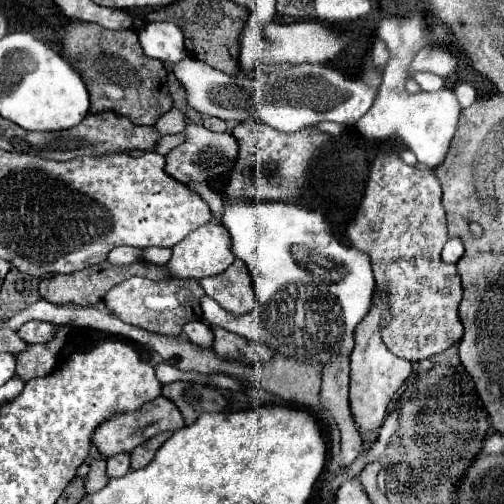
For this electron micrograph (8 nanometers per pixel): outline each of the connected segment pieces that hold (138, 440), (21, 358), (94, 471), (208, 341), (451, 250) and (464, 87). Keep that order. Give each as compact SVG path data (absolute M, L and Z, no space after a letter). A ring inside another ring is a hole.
M160 396L154 402L148 402L142 410L138 410L134 414L114 416L112 420L106 420L102 426L98 426L98 430L94 432L94 446L104 456L114 456L120 452L132 452L136 446L144 444L146 440L150 440L162 432L176 432L180 428L184 428L184 418L182 418L178 406L174 402L170 402L168 398Z
M56 326L56 334L46 344L28 344L24 352L18 354L18 366L16 374L28 382L30 378L50 374L56 366L56 356L60 348L64 346L66 334L72 330L72 326Z
M96 460L90 464L90 474L86 476L86 494L96 492L98 488L102 490L108 484L108 474L106 474L106 462L104 460Z
M204 322L184 324L184 334L192 344L196 344L200 348L212 348L212 344L214 344L214 332Z
M448 238L448 242L444 244L444 252L442 252L442 260L444 262L458 262L464 254L464 246L460 238Z
M458 82L458 102L462 108L468 108L476 100L476 90L468 82Z

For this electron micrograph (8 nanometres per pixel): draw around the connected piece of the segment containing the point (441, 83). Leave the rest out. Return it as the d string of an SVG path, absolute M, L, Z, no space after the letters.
M420 72L420 74L416 74L416 82L426 92L436 92L436 90L446 88L446 80L440 78L440 76L436 76L436 74L424 74L424 72Z

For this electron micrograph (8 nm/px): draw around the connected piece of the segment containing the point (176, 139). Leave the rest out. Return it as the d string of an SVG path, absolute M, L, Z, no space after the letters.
M174 134L174 136L164 136L160 142L158 142L158 146L156 146L156 152L158 154L162 154L162 156L166 156L172 148L176 148L178 144L182 144L186 140L186 134Z

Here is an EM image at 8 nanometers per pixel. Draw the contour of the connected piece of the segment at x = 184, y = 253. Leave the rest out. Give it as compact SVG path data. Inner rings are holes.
M214 220L204 224L202 228L196 228L192 234L188 234L182 242L178 242L172 248L172 258L168 262L168 270L176 276L176 278L206 278L206 276L214 276L224 272L232 262L236 260L234 252L232 252L232 240L228 230L222 224L216 224Z

